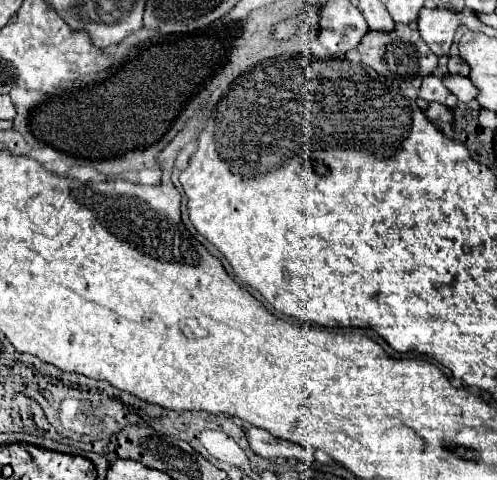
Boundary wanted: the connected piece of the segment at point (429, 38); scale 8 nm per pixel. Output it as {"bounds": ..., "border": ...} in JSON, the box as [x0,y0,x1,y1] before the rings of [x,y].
{"bounds":[417,9,481,57],"border":[[[421,9],[419,21],[417,21],[419,33],[423,41],[429,45],[429,49],[441,57],[449,53],[449,47],[453,43],[455,31],[459,27],[469,27],[479,31],[481,21],[473,13],[453,13],[447,9]]]}

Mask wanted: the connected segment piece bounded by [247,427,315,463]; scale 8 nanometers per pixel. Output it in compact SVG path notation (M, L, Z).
M257 427L247 429L247 439L251 449L265 459L285 457L285 459L297 459L303 463L313 463L315 459L315 449L303 447L299 443L291 443L285 439L277 439L265 429L257 429Z

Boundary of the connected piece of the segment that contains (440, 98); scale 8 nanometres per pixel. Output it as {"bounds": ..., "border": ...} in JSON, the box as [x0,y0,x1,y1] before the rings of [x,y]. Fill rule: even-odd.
{"bounds":[417,75,449,105],"border":[[[435,75],[425,77],[425,79],[423,79],[423,85],[421,85],[419,93],[417,93],[419,99],[437,101],[437,103],[441,103],[441,105],[445,105],[447,95],[449,95],[449,89],[443,85],[443,79],[441,79],[441,77],[435,77]]]}

